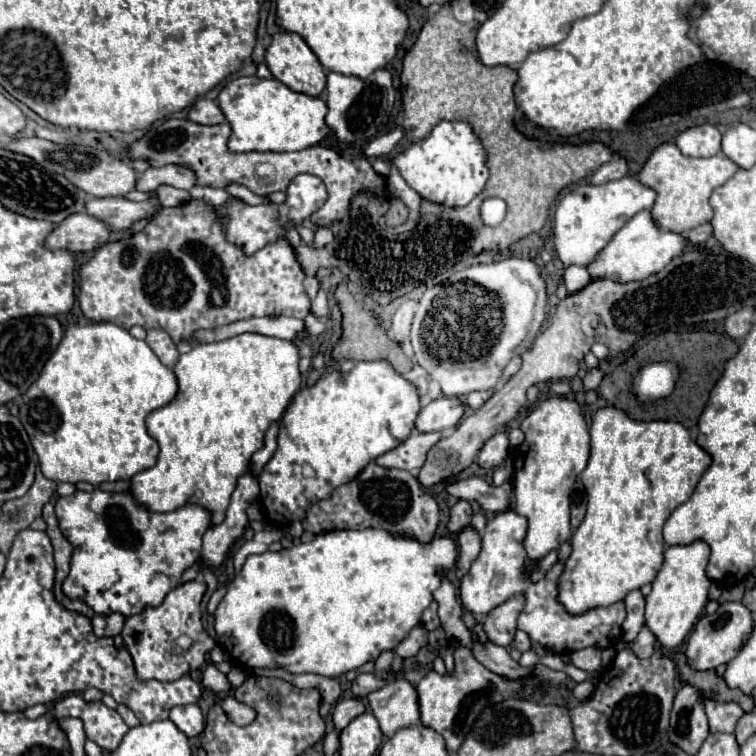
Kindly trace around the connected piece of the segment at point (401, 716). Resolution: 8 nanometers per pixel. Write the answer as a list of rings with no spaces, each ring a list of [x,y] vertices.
[[[404,679],[386,683],[382,689],[370,693],[366,701],[378,719],[384,737],[394,735],[402,727],[420,723],[416,689]]]

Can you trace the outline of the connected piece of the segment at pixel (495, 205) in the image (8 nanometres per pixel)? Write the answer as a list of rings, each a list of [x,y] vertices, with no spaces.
[[[498,197],[486,199],[480,205],[480,219],[488,227],[496,227],[498,223],[502,223],[504,215],[506,215],[506,203],[502,199],[498,199]]]

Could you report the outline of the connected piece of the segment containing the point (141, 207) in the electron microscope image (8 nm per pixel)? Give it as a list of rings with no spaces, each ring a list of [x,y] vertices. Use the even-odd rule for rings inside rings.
[[[90,197],[86,201],[86,213],[100,219],[102,223],[106,223],[112,231],[128,229],[128,227],[132,227],[134,221],[154,215],[154,213],[158,213],[158,209],[160,209],[160,205],[156,199],[146,199],[142,203],[134,203],[124,197],[104,197],[104,199]]]

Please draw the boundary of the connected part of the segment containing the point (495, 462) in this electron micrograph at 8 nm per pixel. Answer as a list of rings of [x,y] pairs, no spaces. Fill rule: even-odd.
[[[502,431],[502,433],[496,433],[482,447],[482,451],[478,455],[478,465],[484,467],[484,469],[494,469],[494,467],[502,465],[506,455],[508,455],[508,435]]]

